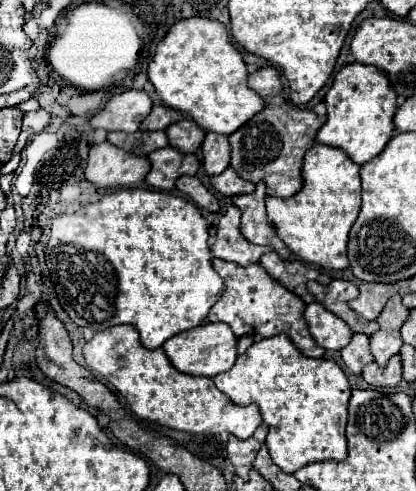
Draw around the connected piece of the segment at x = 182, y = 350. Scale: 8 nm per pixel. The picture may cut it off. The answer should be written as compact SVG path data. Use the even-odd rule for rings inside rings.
M210 323L210 325L200 325L196 329L188 329L184 333L174 335L164 343L164 351L170 359L170 363L188 375L204 375L204 377L214 377L216 373L228 371L238 353L236 353L236 335L232 329L224 323Z

